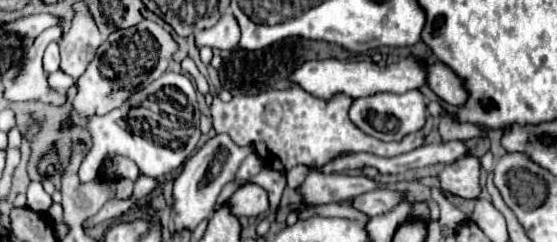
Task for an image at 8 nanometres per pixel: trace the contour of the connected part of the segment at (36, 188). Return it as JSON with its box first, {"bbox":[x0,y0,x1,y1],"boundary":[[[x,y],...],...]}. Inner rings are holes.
{"bbox":[26,182,54,208],"boundary":[[[30,182],[26,194],[28,194],[28,208],[34,208],[34,204],[44,204],[44,208],[50,208],[54,204],[54,200],[50,198],[50,194],[44,192],[40,182]]]}

